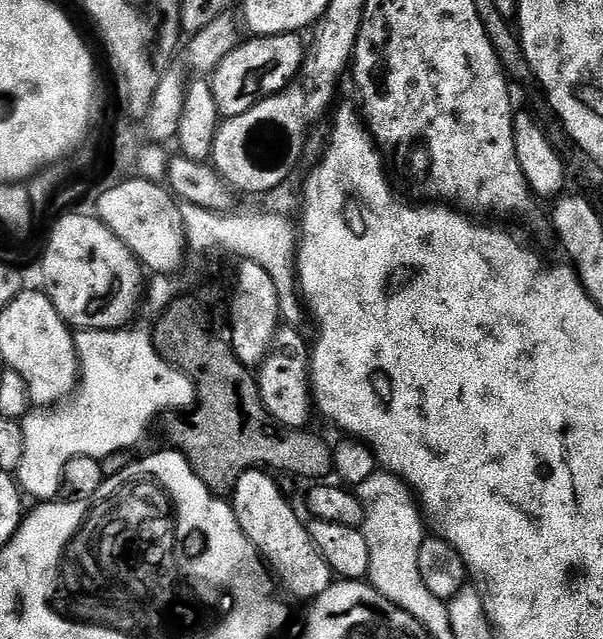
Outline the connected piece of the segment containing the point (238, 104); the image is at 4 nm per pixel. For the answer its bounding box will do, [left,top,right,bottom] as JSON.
[210,32,306,118]

